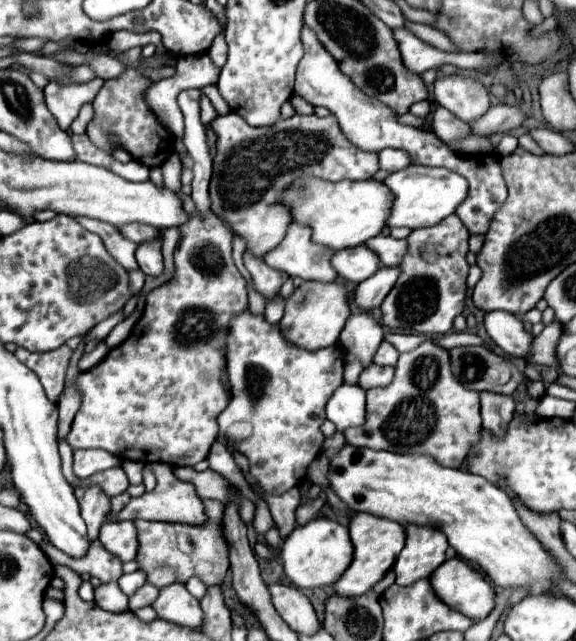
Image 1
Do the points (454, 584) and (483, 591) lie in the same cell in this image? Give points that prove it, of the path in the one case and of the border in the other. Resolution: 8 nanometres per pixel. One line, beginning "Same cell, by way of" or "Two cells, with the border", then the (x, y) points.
Same cell, by way of (468, 590)

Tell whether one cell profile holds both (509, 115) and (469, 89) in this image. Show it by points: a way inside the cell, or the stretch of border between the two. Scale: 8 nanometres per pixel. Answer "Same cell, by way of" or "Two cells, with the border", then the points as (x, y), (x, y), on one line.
Two cells, with the border (470, 125), (473, 122), (475, 122), (475, 120), (481, 118), (483, 114), (486, 114), (487, 110), (489, 110), (489, 108), (493, 105), (493, 102)

